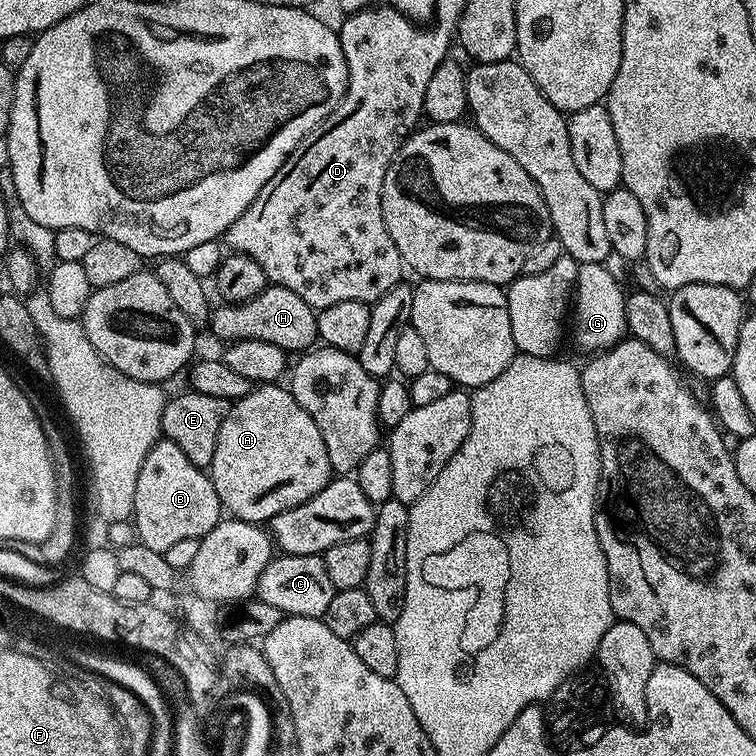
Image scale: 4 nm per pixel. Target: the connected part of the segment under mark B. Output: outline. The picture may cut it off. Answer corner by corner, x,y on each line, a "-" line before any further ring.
163,438
156,441
155,446
146,454
146,462
142,462
142,470
138,474
138,490
134,490
134,521
139,543
150,546
155,552
165,552
174,546
174,542
182,542
182,538
199,540
222,519
222,505
212,485
211,475
205,469
194,466
186,454
174,442

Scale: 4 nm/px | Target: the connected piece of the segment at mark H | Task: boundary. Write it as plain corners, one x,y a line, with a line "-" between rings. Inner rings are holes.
269,286
261,290
257,296
244,304
227,302
213,307
210,312
210,329
223,342
234,340
257,340
258,342
274,342
282,351
289,354
300,354
311,349
317,343
316,314
312,308
294,290

